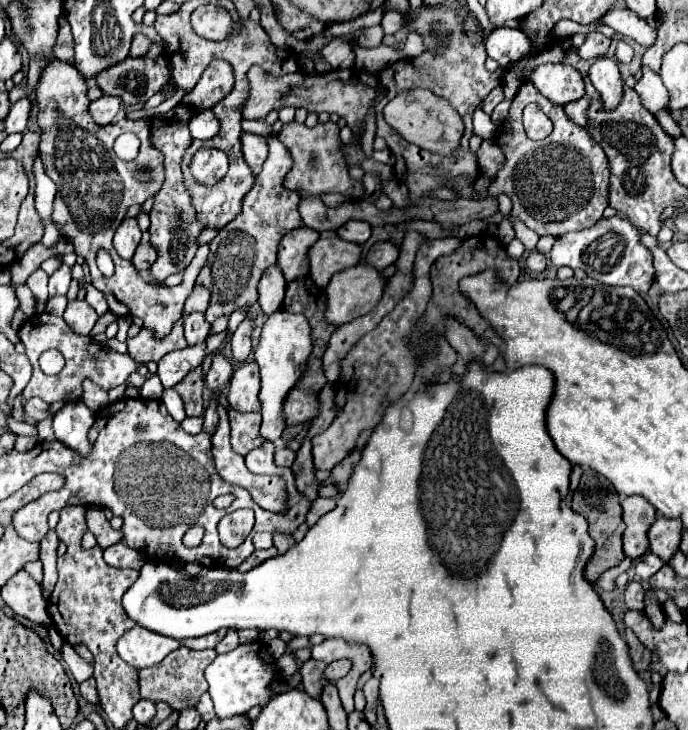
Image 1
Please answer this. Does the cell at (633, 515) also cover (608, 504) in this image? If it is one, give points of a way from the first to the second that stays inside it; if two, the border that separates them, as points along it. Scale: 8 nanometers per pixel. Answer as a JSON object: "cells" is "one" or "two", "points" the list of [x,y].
{"cells":"two","points":[[620,497],[620,502],[623,509],[623,520],[626,526],[626,530],[623,534],[623,552],[625,553],[625,557]]}

